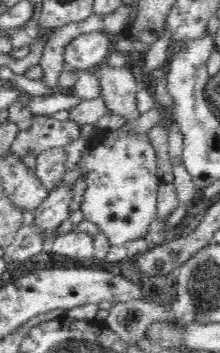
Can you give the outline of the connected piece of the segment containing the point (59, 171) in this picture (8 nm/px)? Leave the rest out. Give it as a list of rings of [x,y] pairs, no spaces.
[[[49,148],[36,157],[35,174],[49,193],[62,186],[65,172],[67,172],[65,158],[67,158],[67,152],[64,148]]]

